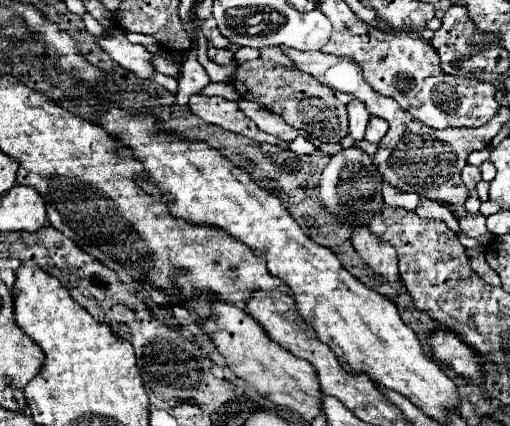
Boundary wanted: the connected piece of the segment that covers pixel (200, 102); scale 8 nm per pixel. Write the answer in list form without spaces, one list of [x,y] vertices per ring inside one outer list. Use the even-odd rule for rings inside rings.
[[[193,94],[189,98],[189,108],[193,114],[197,114],[201,120],[209,124],[217,124],[229,132],[243,134],[247,138],[253,138],[257,142],[269,142],[277,144],[281,148],[287,148],[287,142],[279,140],[277,136],[271,136],[263,130],[257,128],[253,120],[249,120],[235,102],[219,98],[219,96],[203,96],[203,94]]]

